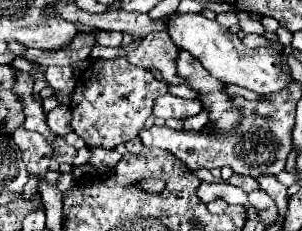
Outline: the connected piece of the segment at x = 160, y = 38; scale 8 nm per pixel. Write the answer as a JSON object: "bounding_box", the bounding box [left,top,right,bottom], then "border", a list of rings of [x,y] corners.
{"bounding_box":[125,31,183,85],"border":[[[163,31],[149,33],[137,49],[125,55],[129,63],[141,67],[141,69],[155,69],[163,75],[163,81],[167,85],[183,85],[183,79],[179,79],[175,59],[179,57],[177,45],[169,39]]]}

